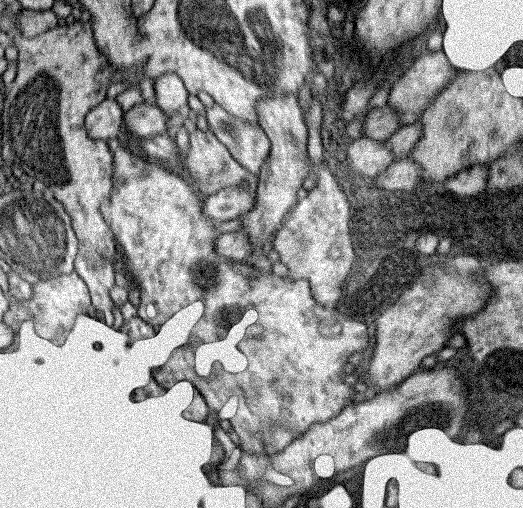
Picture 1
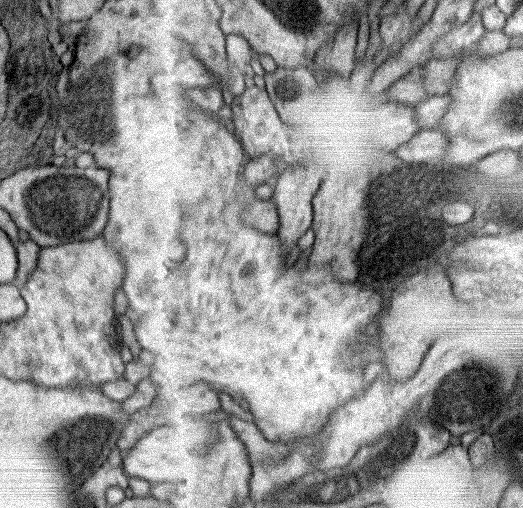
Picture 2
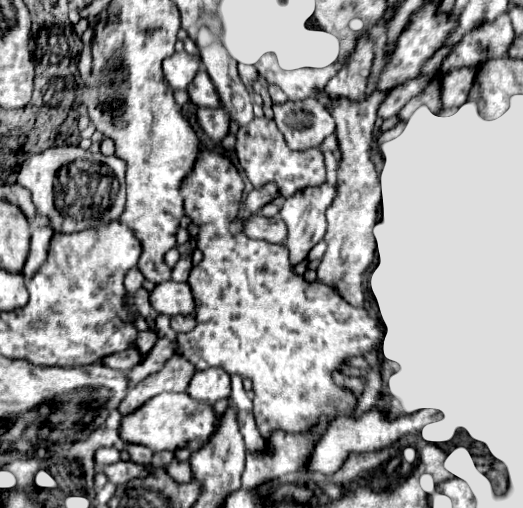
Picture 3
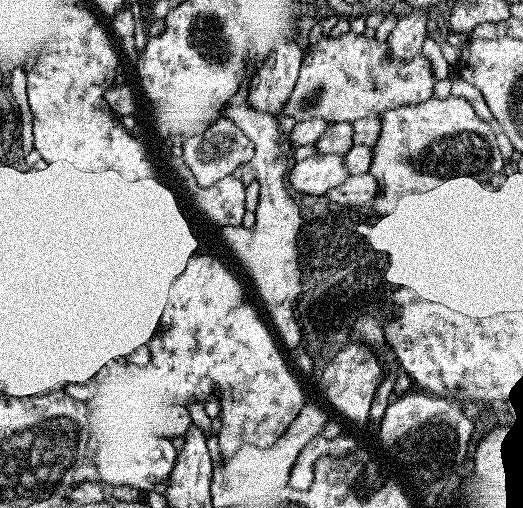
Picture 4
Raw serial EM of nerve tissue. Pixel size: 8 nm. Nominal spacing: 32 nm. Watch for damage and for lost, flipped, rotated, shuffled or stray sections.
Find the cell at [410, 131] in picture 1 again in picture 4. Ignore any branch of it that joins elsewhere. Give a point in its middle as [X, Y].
[357, 159]

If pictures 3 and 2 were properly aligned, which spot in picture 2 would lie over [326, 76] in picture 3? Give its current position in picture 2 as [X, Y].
[315, 40]

